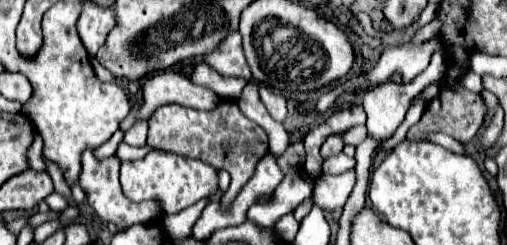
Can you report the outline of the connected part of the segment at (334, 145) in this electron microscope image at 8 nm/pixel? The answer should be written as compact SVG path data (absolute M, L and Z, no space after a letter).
M338 133L338 135L330 135L328 139L326 139L326 143L322 145L322 157L326 159L326 157L330 157L332 153L340 153L342 149L344 149L344 139L342 139L342 135Z

